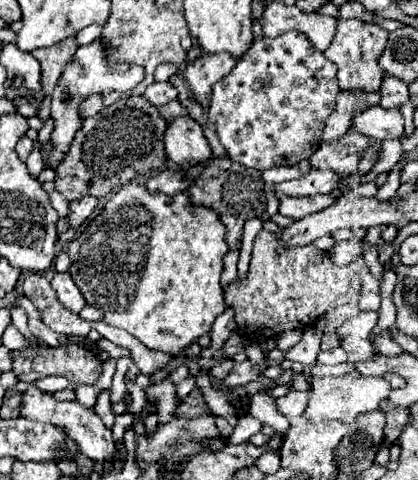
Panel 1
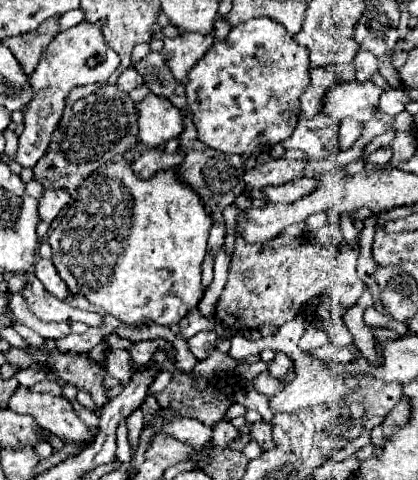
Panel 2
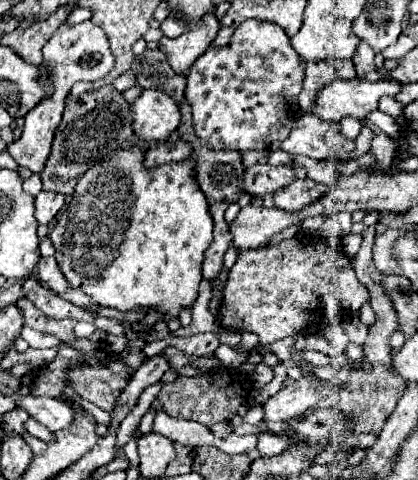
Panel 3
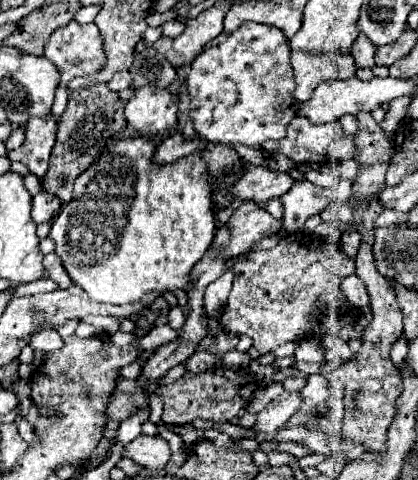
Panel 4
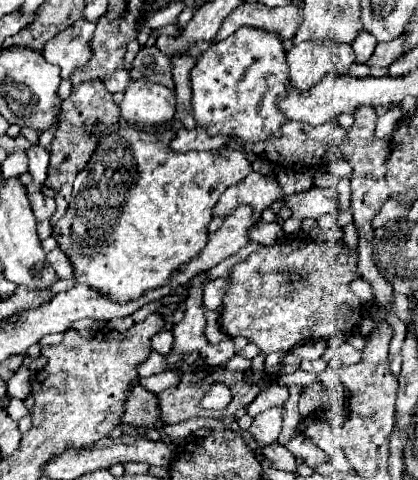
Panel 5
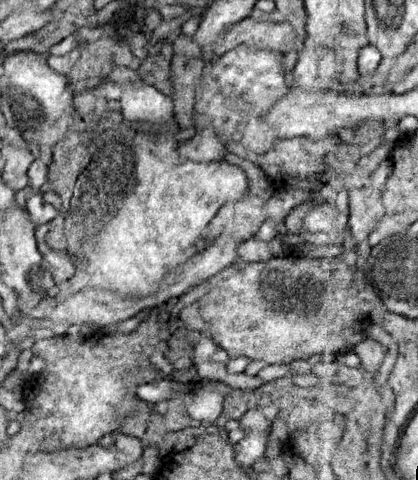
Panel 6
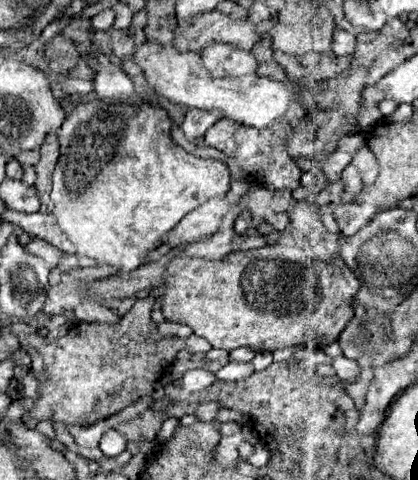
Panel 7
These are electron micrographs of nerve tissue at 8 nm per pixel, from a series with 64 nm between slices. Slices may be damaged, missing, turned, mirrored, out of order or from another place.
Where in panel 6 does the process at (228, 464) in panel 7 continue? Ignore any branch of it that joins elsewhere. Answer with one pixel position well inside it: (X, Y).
(251, 450)

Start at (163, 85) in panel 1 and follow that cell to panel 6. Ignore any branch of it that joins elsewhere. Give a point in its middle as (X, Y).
(113, 91)

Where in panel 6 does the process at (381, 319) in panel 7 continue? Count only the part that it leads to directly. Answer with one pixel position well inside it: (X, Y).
(372, 354)

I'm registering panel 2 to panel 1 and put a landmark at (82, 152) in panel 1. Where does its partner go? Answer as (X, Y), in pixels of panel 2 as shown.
(59, 142)

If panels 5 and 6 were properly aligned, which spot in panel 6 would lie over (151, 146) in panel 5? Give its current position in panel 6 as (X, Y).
(152, 155)

